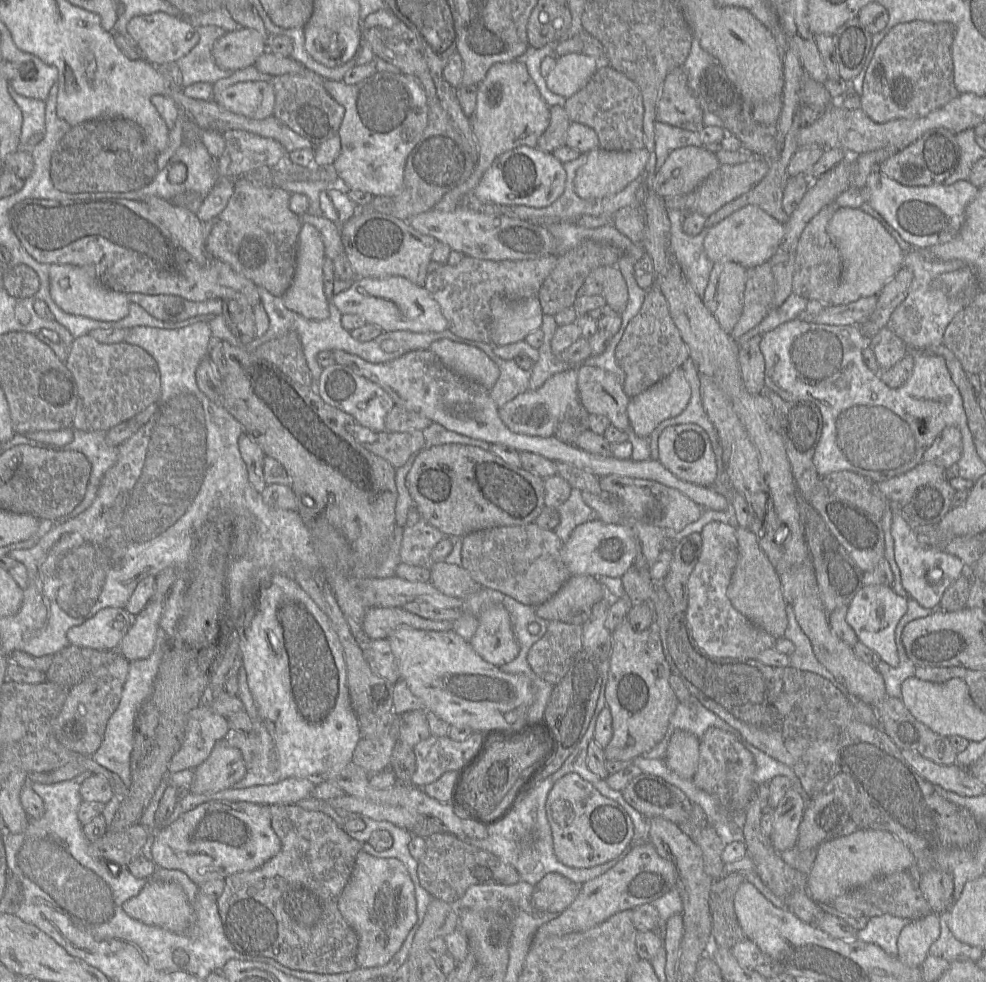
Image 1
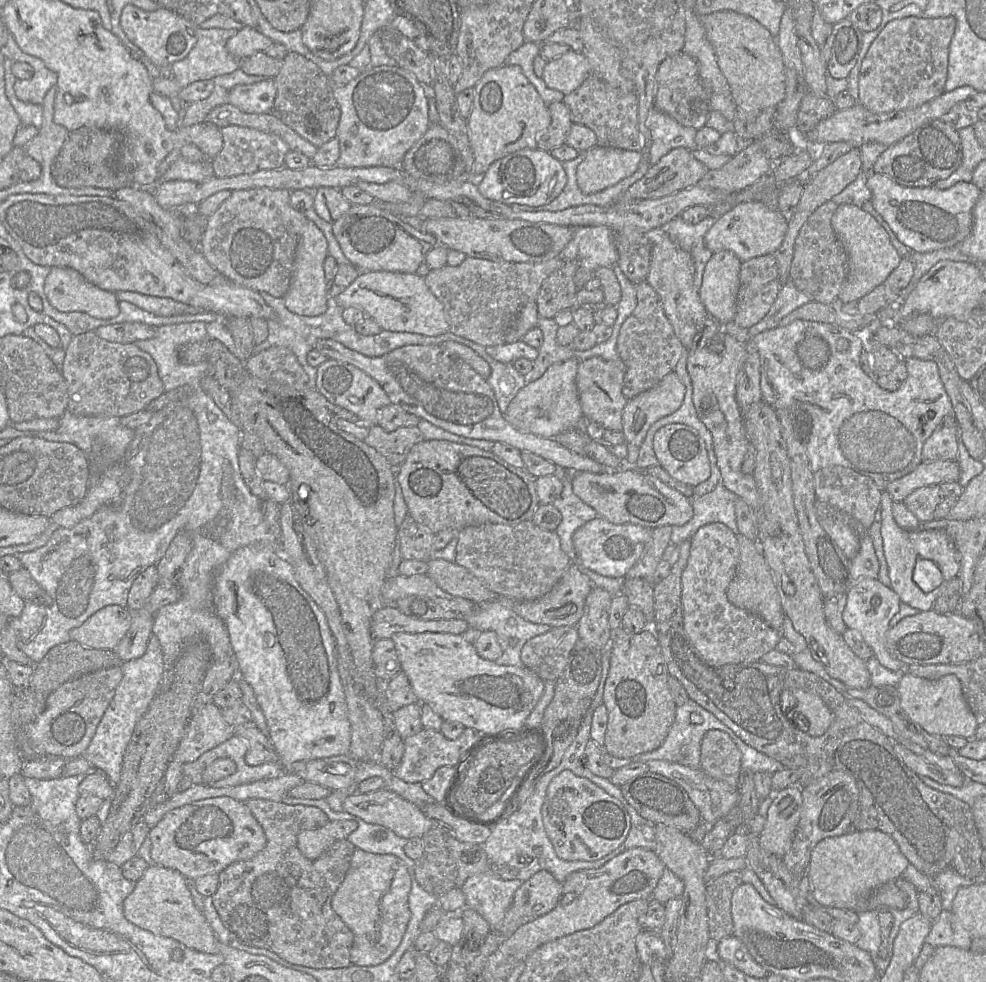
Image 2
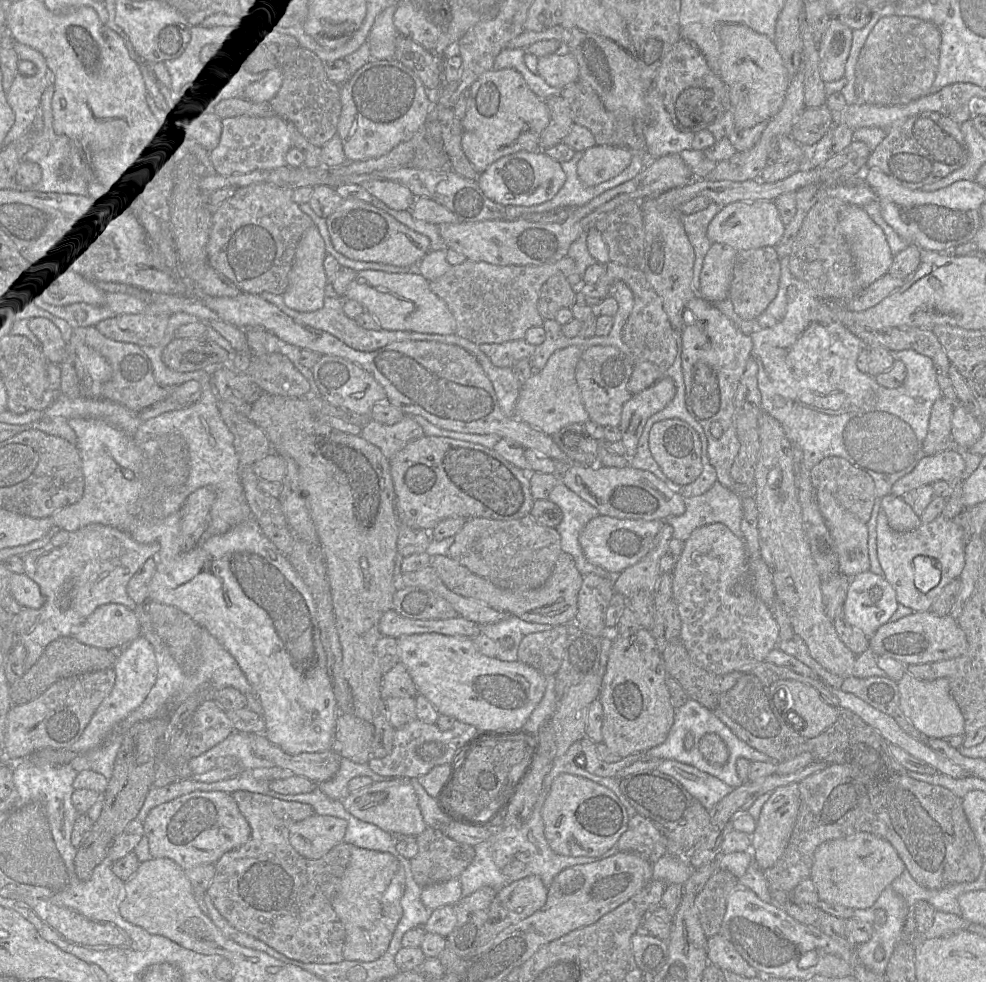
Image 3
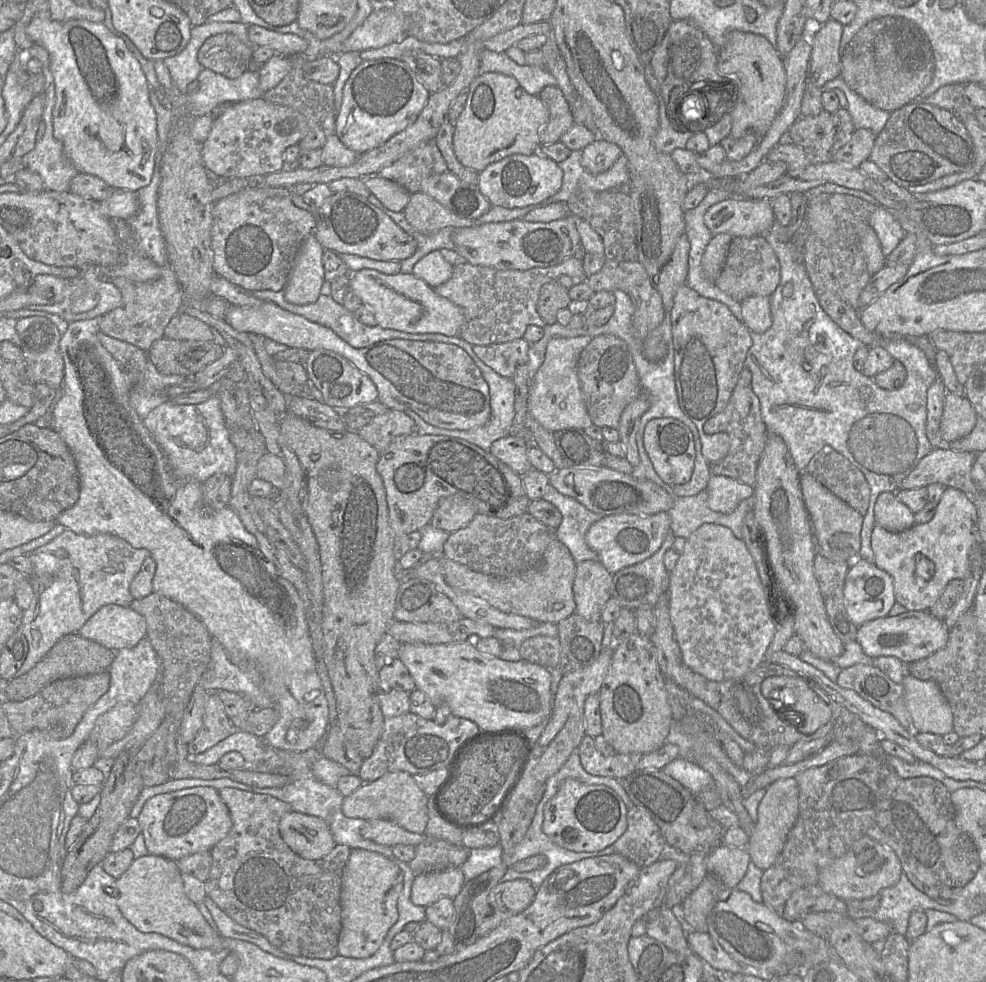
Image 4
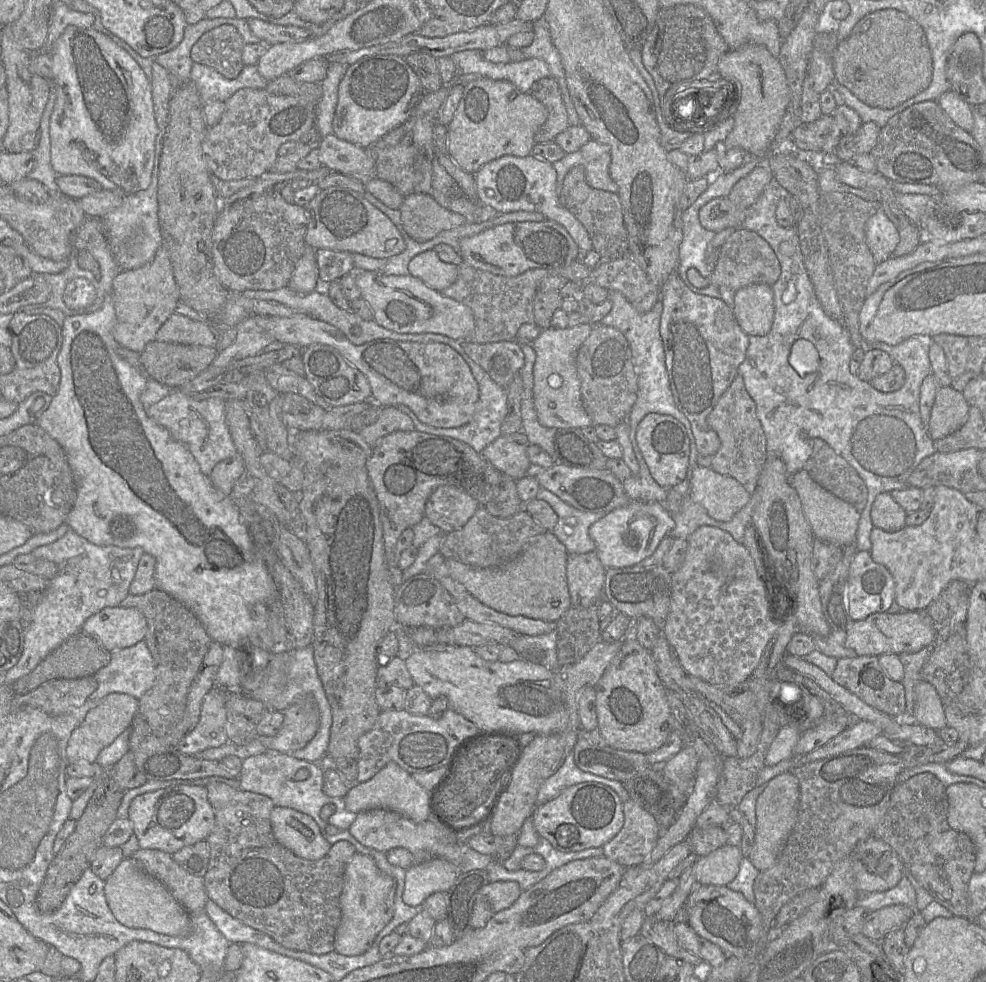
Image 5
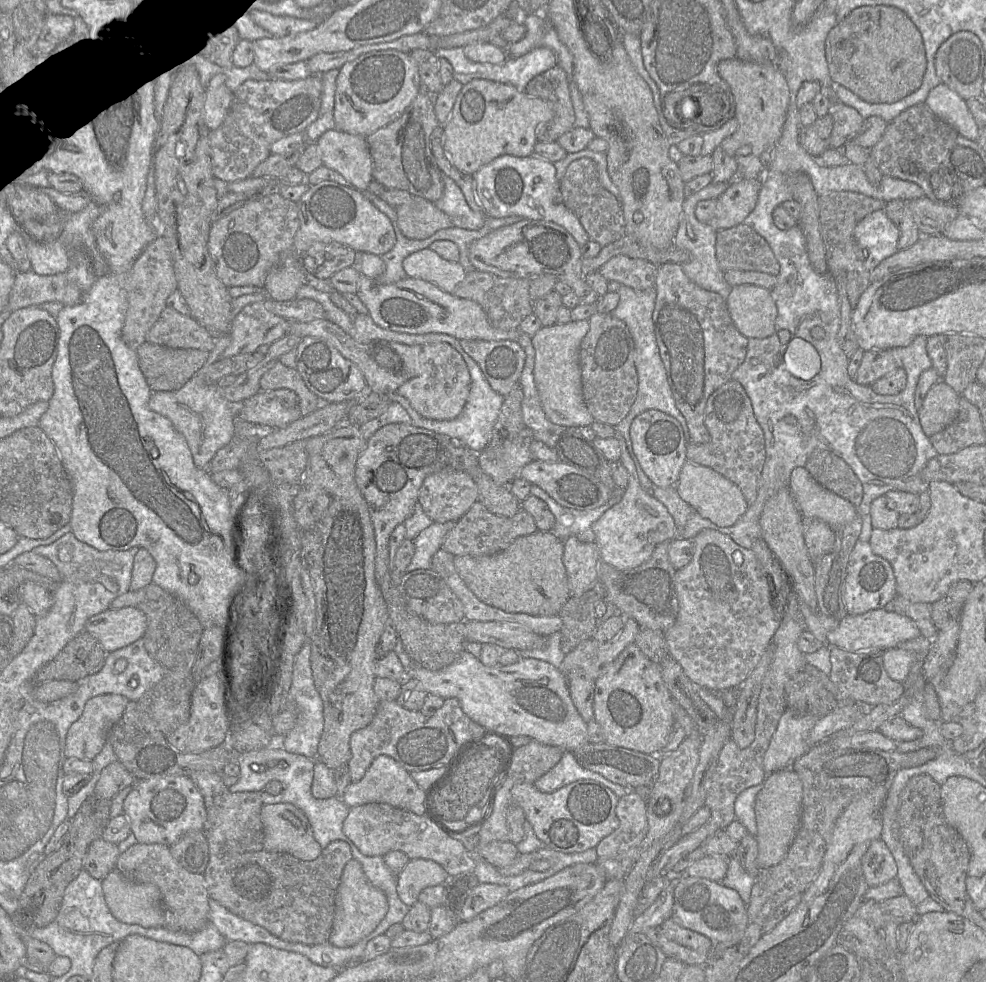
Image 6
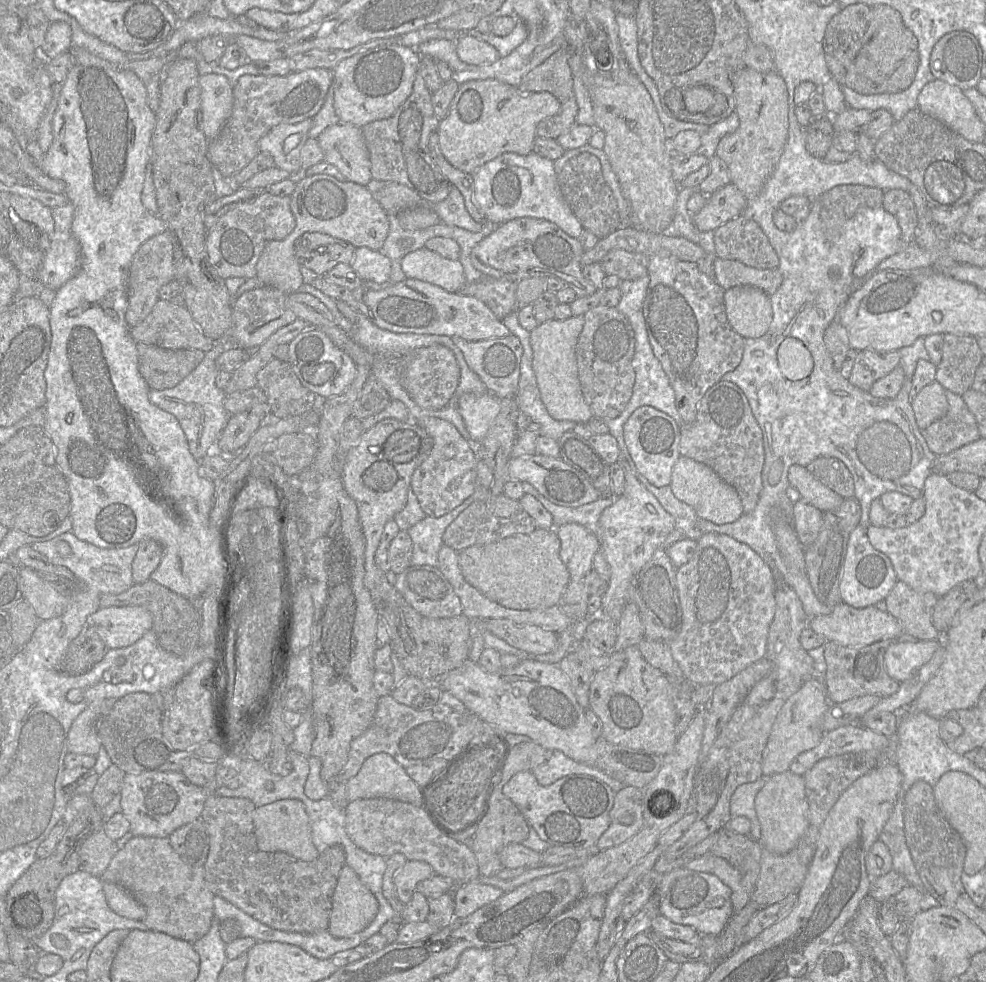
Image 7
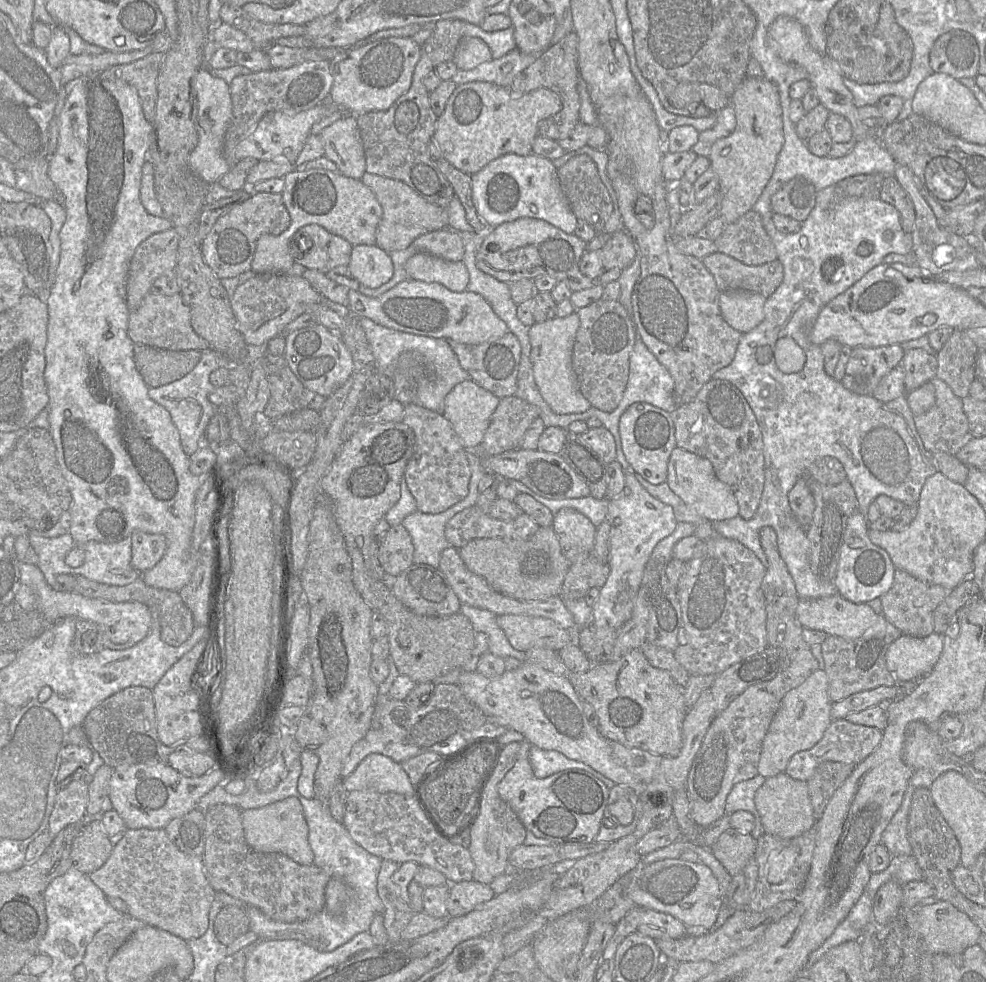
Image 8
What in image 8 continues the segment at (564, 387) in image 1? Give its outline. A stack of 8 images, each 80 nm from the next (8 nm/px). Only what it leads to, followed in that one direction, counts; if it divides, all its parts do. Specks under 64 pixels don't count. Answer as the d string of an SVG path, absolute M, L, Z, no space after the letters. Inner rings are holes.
M574 312L567 317L535 322L529 328L535 382L545 402L557 414L582 413L591 407L590 402L580 391L573 368L573 348L579 327L579 315Z

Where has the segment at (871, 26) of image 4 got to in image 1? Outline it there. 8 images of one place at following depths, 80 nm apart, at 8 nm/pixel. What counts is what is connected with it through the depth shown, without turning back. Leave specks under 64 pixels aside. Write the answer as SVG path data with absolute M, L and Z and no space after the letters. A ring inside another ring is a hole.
M913 20L892 27L875 48L866 68L861 110L874 122L916 119L942 108L960 93L953 80L951 46L955 28L948 22Z

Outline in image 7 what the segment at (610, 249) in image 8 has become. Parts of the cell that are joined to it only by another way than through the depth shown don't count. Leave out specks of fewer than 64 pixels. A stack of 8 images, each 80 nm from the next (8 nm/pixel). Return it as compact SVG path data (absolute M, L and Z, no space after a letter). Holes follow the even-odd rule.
M623 249L611 250L601 261L606 275L615 275L620 280L637 280L648 276L648 257Z

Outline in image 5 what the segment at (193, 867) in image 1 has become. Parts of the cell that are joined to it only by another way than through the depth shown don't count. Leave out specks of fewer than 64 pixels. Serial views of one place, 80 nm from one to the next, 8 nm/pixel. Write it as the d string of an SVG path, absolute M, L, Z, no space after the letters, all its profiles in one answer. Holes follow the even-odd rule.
M184 784L136 796L129 805L128 819L140 848L157 849L170 855L185 846L206 840L215 823L206 787Z

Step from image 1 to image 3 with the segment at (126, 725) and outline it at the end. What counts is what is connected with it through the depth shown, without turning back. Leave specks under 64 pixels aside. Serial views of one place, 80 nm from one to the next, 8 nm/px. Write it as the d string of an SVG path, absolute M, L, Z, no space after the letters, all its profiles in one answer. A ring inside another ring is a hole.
M143 636L121 650L113 666L116 674L115 684L110 694L101 702L80 738L70 746L77 754L85 754L90 769L102 774L108 780L112 777L115 759L124 739L120 724L145 700L157 680L158 667L154 649Z

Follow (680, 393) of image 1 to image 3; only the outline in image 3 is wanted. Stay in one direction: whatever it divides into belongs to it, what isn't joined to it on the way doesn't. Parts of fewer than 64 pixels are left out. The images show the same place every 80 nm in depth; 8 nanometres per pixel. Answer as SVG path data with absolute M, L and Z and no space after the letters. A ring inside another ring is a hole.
M663 377L651 387L633 395L622 409L619 430L628 459L635 456L637 444L647 420L664 409L674 398L676 387L673 380Z

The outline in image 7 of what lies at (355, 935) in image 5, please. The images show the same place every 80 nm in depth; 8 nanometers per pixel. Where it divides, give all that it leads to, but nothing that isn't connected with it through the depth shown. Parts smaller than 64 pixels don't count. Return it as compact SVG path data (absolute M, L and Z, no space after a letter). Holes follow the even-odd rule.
M344 865L332 897L328 931L336 938L348 938L364 930L377 916L379 903L356 872Z

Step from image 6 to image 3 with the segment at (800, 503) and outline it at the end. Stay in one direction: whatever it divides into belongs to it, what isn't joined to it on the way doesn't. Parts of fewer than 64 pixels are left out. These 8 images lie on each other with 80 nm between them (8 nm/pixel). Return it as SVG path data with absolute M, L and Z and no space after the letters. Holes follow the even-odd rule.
M816 490L815 497L820 513L834 542L840 573L853 577L861 572L870 570L867 525L843 508L828 491Z

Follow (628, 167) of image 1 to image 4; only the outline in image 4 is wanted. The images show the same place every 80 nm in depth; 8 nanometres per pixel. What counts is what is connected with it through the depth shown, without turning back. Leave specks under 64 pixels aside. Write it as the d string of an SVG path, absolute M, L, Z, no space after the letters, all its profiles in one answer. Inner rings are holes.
M596 139L582 149L581 165L591 174L600 174L610 169L622 151L614 143Z

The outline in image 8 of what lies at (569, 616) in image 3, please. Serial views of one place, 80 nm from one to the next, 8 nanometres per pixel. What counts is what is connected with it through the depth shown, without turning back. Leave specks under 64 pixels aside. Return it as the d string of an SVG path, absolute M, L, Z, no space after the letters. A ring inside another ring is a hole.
M551 526L539 527L527 539L474 539L458 550L466 567L481 576L490 587L508 597L526 601L545 600L561 595L561 587L571 564L562 552ZM530 551L546 554L547 568L542 573L524 572L523 561Z

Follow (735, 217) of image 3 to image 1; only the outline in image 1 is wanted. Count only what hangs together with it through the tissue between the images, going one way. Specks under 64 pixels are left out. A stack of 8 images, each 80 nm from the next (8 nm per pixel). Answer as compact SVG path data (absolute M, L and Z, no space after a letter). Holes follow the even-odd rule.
M746 205L708 230L704 251L712 263L731 261L745 269L769 262L782 241L785 225L755 205Z

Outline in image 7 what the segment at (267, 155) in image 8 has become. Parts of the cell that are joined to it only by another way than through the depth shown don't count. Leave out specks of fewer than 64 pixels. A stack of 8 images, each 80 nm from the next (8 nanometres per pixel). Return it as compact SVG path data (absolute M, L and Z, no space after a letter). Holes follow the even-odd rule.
M312 119L296 124L280 124L273 127L259 140L260 153L273 157L275 167L287 171L290 175L302 173L300 154L309 138Z

